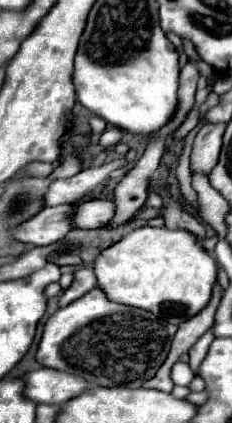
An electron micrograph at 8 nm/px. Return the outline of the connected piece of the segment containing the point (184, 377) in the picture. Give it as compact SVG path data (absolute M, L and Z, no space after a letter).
M177 361L173 366L171 378L173 378L173 382L175 382L177 386L187 386L187 384L195 378L195 374L189 364L182 361Z

